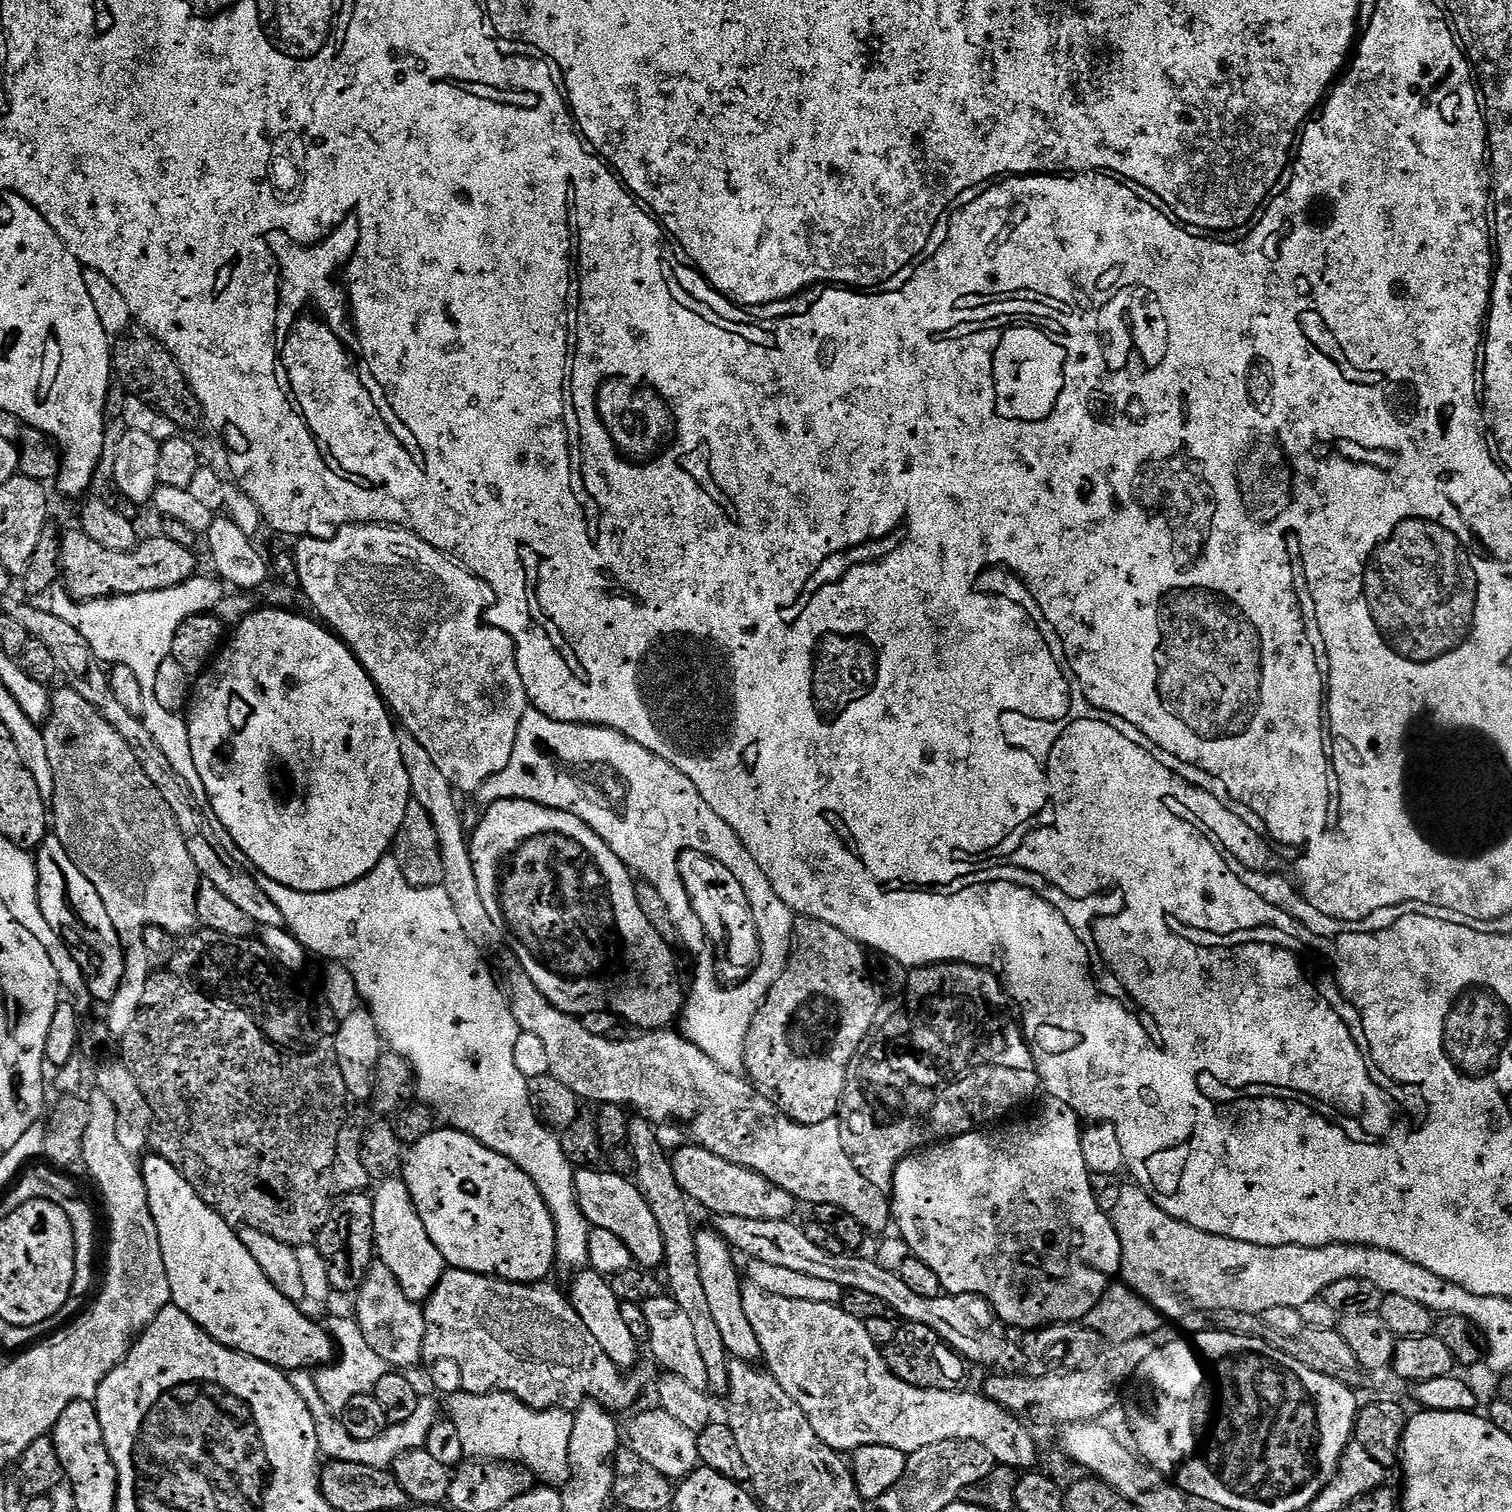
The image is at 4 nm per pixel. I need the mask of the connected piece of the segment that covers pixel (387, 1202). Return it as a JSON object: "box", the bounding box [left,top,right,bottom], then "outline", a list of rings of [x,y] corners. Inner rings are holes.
{"box":[372,1178,446,1302],"outline":[[[403,1178],[379,1181],[372,1201],[379,1263],[385,1264],[394,1274],[394,1278],[398,1278],[408,1298],[417,1302],[427,1301],[444,1276],[446,1265],[438,1246],[430,1242],[430,1234],[426,1234],[426,1226],[422,1226],[422,1218],[418,1218],[414,1198],[410,1198],[410,1190],[406,1182]]]}

